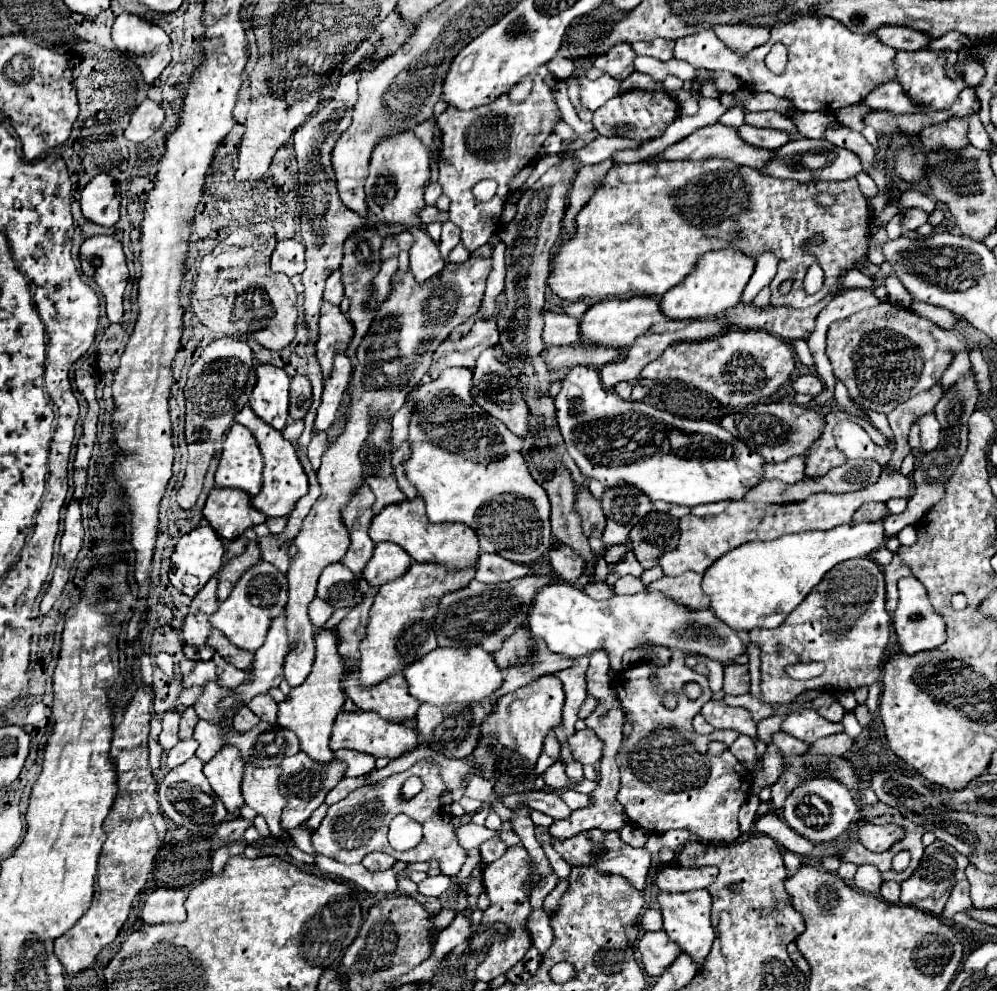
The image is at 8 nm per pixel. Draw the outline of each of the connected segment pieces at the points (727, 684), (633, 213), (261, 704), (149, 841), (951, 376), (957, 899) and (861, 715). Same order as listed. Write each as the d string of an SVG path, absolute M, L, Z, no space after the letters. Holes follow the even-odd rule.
M727 665L723 691L727 695L743 695L749 691L749 669L747 665Z
M707 159L707 161L661 161L653 165L623 165L617 163L609 169L601 187L593 193L591 201L577 215L577 235L563 241L555 249L553 271L549 277L549 287L555 295L567 301L601 301L607 297L629 297L647 295L661 297L671 287L679 285L697 265L697 259L707 251L725 249L737 245L741 253L751 259L759 259L761 253L771 251L779 257L779 269L771 281L771 305L795 305L797 309L811 307L823 299L831 285L837 283L841 269L857 267L857 263L867 255L867 225L871 215L867 211L867 199L859 191L855 179L845 179L837 183L799 183L783 181L775 177L761 175L757 169L733 165L731 161ZM829 191L835 195L831 207L823 207L815 201L817 193ZM823 235L825 243L821 249L811 253L803 251L803 243L813 237ZM811 263L819 263L825 271L827 285L815 295L805 295L803 277ZM793 279L793 289L789 295L779 295L781 281Z
M259 695L255 699L251 699L247 703L247 707L261 719L267 723L277 723L277 703L273 701L271 695Z
M141 685L135 691L129 705L125 707L121 721L117 723L113 733L111 757L117 763L119 791L109 815L103 821L103 831L107 839L99 855L97 889L89 911L73 925L73 929L55 939L55 955L59 957L69 975L87 969L95 961L97 953L117 937L123 923L127 921L131 903L147 883L153 859L163 845L167 825L157 803L157 783L149 769L149 751L147 751L151 709L153 709L153 693L147 689L147 685Z
M961 351L955 355L951 367L943 373L943 379L941 379L941 385L943 385L943 391L945 389L951 389L951 385L955 385L955 381L959 377L963 377L965 373L969 373L971 369L971 361L969 361L969 353L967 351Z
M959 881L953 891L951 891L951 897L945 905L945 911L943 911L943 917L951 917L963 909L969 909L971 907L971 897L969 897L969 885L967 881Z
M864 704L858 705L854 710L854 714L863 728L872 726L872 715Z

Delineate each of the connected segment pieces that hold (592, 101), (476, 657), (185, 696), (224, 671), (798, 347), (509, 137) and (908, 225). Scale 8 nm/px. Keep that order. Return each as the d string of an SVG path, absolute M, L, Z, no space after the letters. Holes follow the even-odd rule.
M603 75L595 81L591 81L587 77L581 79L581 103L589 111L599 109L605 101L613 99L615 95L619 95L619 83L609 75Z
M437 647L423 659L415 661L403 671L409 693L421 703L447 705L463 701L487 701L503 685L503 671L495 665L493 657L479 647Z
M189 687L189 689L183 689L181 695L179 695L179 699L173 703L173 707L175 707L179 713L183 713L187 707L195 705L195 701L197 701L197 697L199 697L201 693L203 693L203 687Z
M213 655L213 661L217 665L217 675L219 675L219 685L225 687L225 689L235 689L239 687L243 681L245 681L245 671L233 667L231 663L227 663L221 655Z
M803 339L791 341L791 345L793 345L795 353L799 355L799 359L801 359L805 365L811 365L811 363L813 363L813 359L811 359L811 355L809 355L809 347L807 347L807 343L805 343Z
M539 75L533 79L531 95L521 103L511 103L507 95L501 95L491 105L471 109L471 113L447 107L439 115L437 127L441 129L443 141L439 155L439 185L451 199L449 219L461 229L461 241L469 251L489 243L497 233L503 205L511 193L511 179L535 159L559 117L561 113L551 97L551 89ZM483 179L495 179L499 183L497 193L489 203L477 203L471 193L473 185Z
M907 209L903 215L903 227L911 231L915 231L925 221L927 221L927 213L923 209Z

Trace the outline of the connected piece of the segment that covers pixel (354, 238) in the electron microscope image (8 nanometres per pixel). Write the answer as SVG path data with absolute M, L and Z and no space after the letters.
M369 225L367 229L357 229L351 237L347 237L347 241L345 241L345 245L343 245L345 255L343 255L343 261L341 261L341 281L343 281L343 287L345 287L345 295L347 295L349 301L351 301L349 321L351 321L353 327L355 327L355 337L353 337L353 341L351 341L351 347L347 349L347 355L349 355L349 357L355 355L355 349L359 347L359 343L361 343L363 335L367 333L369 323L371 323L371 319L373 319L373 313L367 311L367 309L363 307L363 303L365 303L365 299L367 299L367 295L369 295L367 289L369 289L373 277L377 275L377 271L379 271L379 267L381 267L381 261L379 261L379 247L381 247L381 243L383 243L383 239L381 239L381 235L377 233L377 227Z

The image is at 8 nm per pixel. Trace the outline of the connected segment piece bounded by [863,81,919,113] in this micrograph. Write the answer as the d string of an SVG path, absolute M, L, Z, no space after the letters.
M887 81L887 85L881 85L879 89L875 89L875 93L871 93L871 97L867 97L867 101L863 101L863 105L877 109L877 111L887 109L893 113L913 113L919 109L903 93L901 85L893 83L893 81Z

